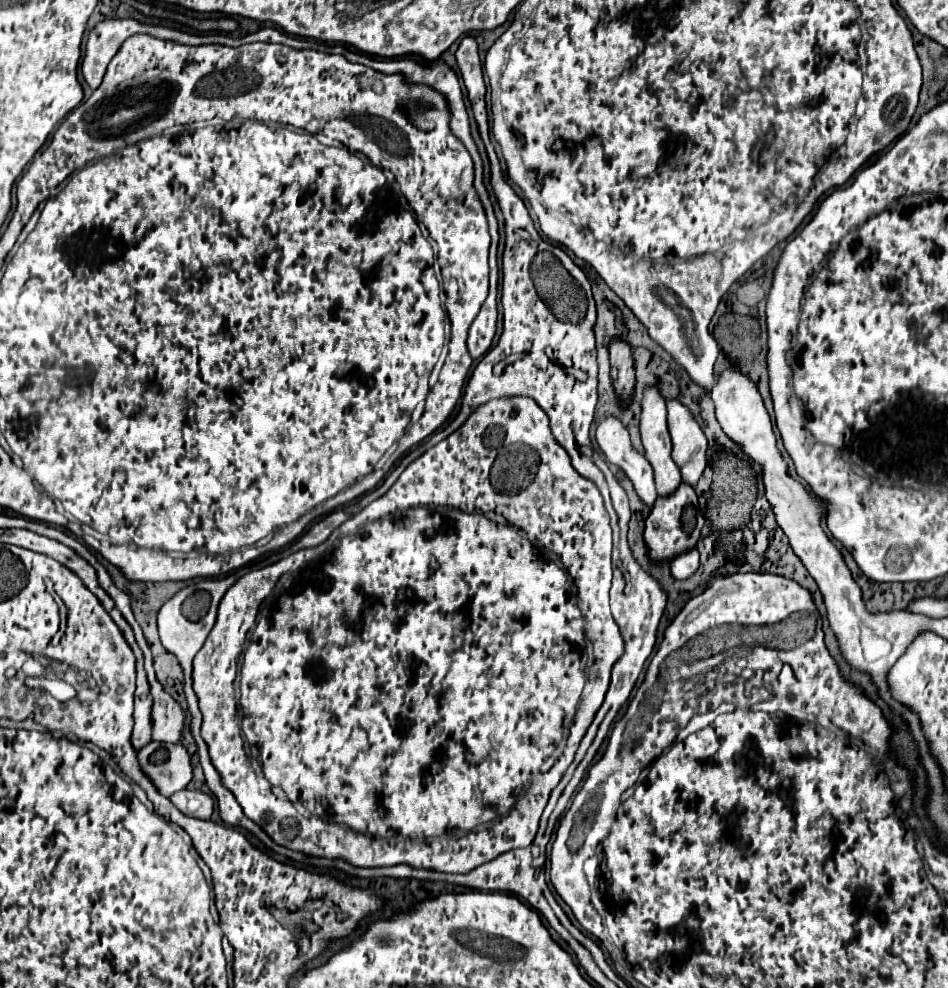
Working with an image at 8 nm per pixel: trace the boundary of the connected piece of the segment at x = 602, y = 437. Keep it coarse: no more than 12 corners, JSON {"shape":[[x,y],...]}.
{"shape":[[606,418],[596,440],[608,462],[626,472],[640,500],[658,498],[650,462],[632,448],[618,418]]}

